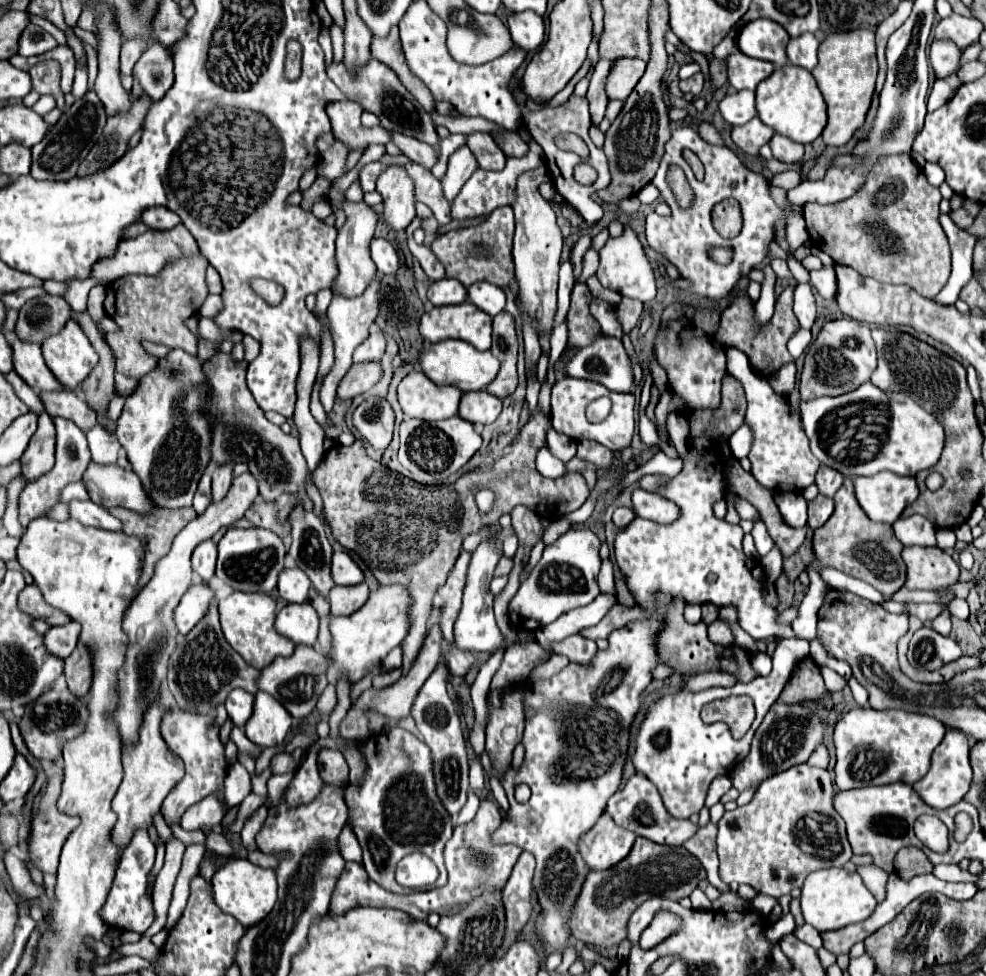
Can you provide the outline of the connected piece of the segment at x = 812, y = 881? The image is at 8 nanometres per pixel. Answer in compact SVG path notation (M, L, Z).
M824 868L812 872L804 880L800 904L802 904L802 914L806 924L814 926L818 932L826 932L826 930L838 930L848 924L866 920L874 912L878 902L856 872L852 874L846 872L844 868Z

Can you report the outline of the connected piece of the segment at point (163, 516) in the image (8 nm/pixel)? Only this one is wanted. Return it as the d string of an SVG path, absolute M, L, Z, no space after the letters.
M110 508L108 510L110 514L114 514L116 518L120 518L122 520L122 524L124 524L124 532L126 534L130 534L130 536L138 536L140 538L140 542L144 544L144 548L146 548L146 556L144 556L144 570L142 570L142 576L140 576L140 582L138 582L138 590L134 592L134 594L138 594L144 586L146 586L146 582L152 578L152 574L154 574L154 566L156 566L156 562L170 550L170 546L172 546L172 540L176 538L176 534L196 516L196 512L192 510L192 508L178 508L178 510L154 510L152 514L148 514L148 516L142 516L142 514L138 514L138 512L132 512L132 510L126 510L126 508Z

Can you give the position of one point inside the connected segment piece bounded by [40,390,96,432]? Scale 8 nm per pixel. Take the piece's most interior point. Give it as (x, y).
(65, 403)

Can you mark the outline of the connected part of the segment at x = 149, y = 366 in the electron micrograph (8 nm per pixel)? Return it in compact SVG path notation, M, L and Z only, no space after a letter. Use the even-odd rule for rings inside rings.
M194 256L166 266L156 276L124 276L106 286L106 314L122 328L120 332L106 334L106 340L116 356L116 372L140 380L144 374L154 370L158 358L150 356L142 348L142 340L152 340L168 348L182 348L188 354L196 356L198 338L186 328L184 318L196 314L208 296L208 288L204 282L206 268L206 258Z

